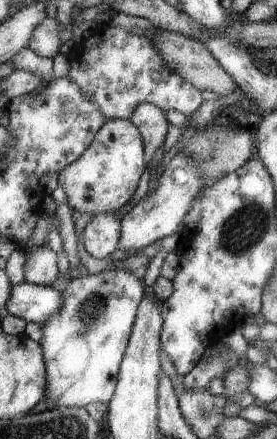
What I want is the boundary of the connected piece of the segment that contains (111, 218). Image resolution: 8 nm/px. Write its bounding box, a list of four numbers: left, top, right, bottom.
[83,213,121,258]

